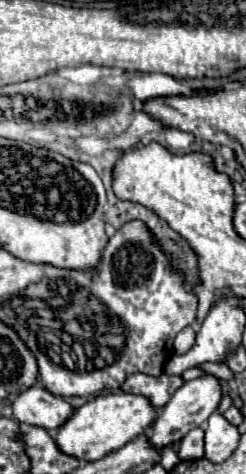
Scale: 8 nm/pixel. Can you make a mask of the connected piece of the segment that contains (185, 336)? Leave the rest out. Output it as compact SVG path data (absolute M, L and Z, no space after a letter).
M192 327L182 329L174 339L174 351L176 353L186 353L194 345L194 339L196 339L196 331Z

